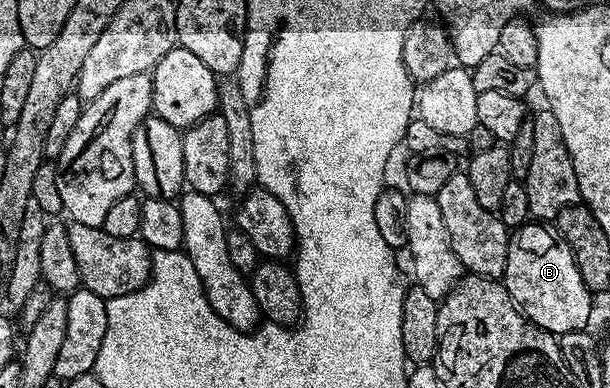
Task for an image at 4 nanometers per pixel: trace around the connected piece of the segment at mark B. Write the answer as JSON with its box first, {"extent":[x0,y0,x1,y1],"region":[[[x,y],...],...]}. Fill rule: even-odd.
{"extent":[504,222,592,332],"region":[[[527,222],[510,232],[504,283],[522,315],[546,332],[581,332],[589,325],[592,294],[580,278],[568,242],[549,223]]]}

